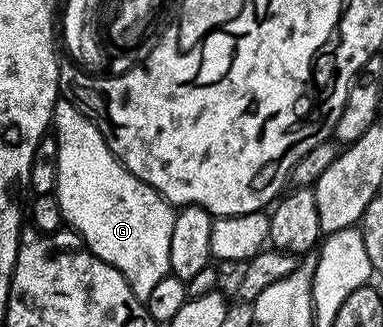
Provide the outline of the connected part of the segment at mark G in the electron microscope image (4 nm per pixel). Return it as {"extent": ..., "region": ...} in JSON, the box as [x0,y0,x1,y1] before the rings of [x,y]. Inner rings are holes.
{"extent":[51,99,176,302],"region":[[[57,99],[52,111],[51,127],[58,146],[58,178],[54,195],[64,215],[64,224],[79,234],[86,247],[102,258],[102,262],[114,266],[114,270],[122,273],[130,290],[134,290],[136,297],[146,302],[154,285],[169,275],[170,234],[174,230],[176,217],[173,205],[149,184],[139,180],[125,164],[120,163],[110,146],[106,146],[106,138],[102,138],[98,126],[94,126],[94,122],[83,116],[69,100]]]}

